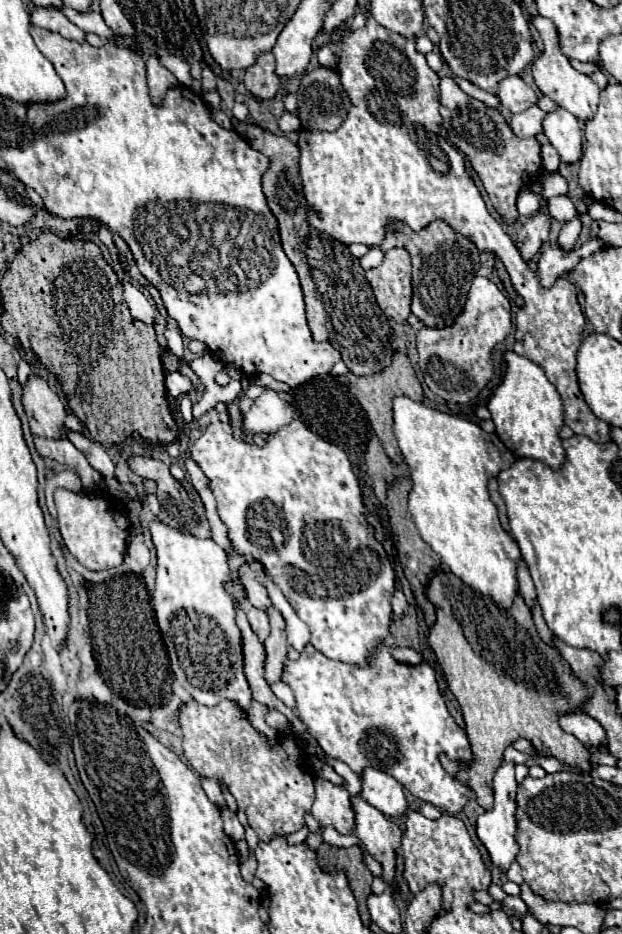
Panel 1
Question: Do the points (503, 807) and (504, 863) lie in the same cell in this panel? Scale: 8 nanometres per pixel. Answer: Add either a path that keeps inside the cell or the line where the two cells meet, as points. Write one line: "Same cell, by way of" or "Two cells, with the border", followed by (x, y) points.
Same cell, by way of (494, 834)

